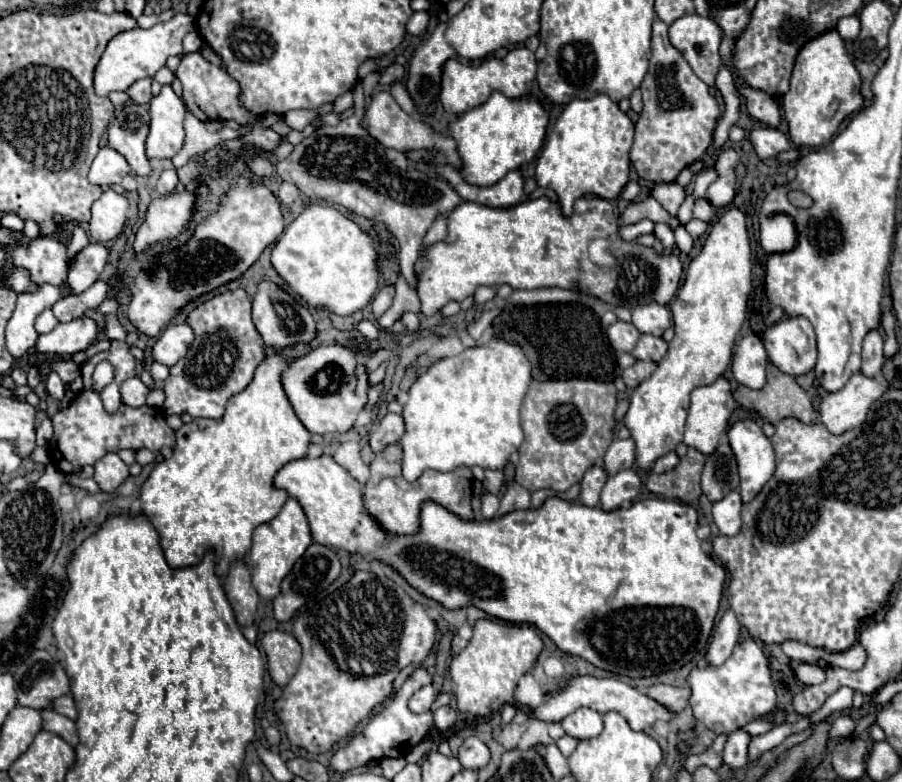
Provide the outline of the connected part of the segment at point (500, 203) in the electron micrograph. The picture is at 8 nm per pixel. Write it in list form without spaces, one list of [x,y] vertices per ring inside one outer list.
[[[443,167],[441,173],[453,185],[453,189],[461,195],[463,201],[473,201],[473,203],[487,205],[487,207],[507,209],[507,207],[521,203],[525,197],[523,177],[519,171],[509,171],[499,183],[495,183],[491,187],[475,187],[471,183],[463,183],[463,177],[451,167]]]

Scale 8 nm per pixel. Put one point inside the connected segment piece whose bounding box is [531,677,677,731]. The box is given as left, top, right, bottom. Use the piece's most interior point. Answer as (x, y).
(602, 695)

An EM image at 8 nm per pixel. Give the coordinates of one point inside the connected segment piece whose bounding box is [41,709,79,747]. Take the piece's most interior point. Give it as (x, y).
(59, 724)

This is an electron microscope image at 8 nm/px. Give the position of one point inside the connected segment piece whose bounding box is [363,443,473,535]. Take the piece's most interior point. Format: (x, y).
(392, 501)

